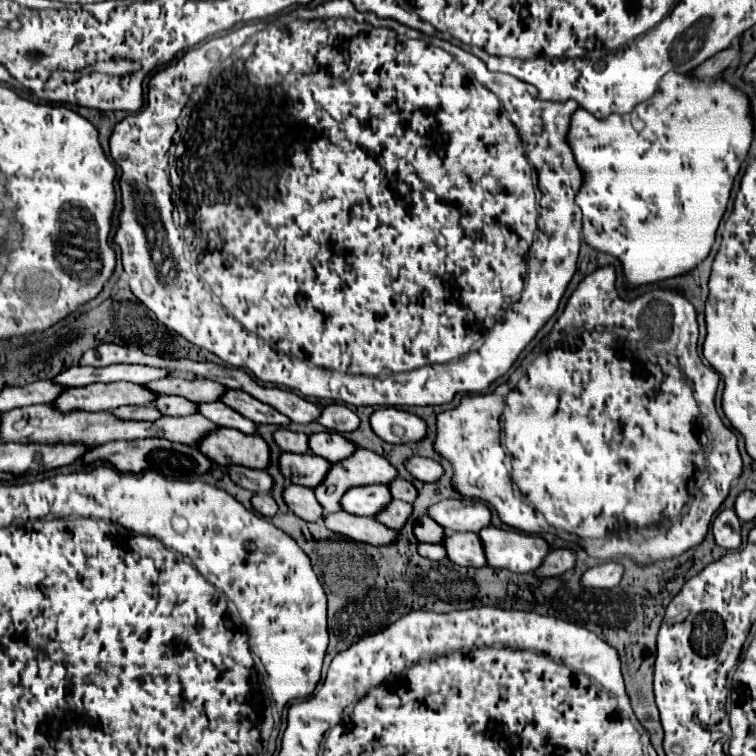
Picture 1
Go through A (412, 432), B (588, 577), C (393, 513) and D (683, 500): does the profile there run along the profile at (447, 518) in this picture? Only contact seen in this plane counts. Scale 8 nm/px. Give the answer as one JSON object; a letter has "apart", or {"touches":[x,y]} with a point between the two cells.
{"A":"apart","B":"apart","C":"apart","D":{"touches":[483,501]}}

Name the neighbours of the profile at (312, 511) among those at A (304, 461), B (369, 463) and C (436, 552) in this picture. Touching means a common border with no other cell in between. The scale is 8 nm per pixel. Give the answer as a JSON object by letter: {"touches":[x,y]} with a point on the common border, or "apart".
{"A":{"touches":[301,485]},"B":{"touches":[319,501]},"C":"apart"}

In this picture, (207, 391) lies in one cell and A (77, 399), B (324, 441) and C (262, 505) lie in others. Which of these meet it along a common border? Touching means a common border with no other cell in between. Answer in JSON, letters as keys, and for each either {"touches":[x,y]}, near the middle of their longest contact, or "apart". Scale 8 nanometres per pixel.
{"A":{"touches":[151,390]},"B":"apart","C":"apart"}

